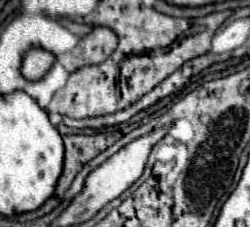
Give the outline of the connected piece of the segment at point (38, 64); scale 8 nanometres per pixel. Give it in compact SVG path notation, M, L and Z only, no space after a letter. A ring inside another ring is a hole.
M31 48L25 58L23 58L23 66L21 66L21 74L27 78L27 80L41 80L49 68L53 66L55 62L55 56L47 50L41 50L41 48Z

